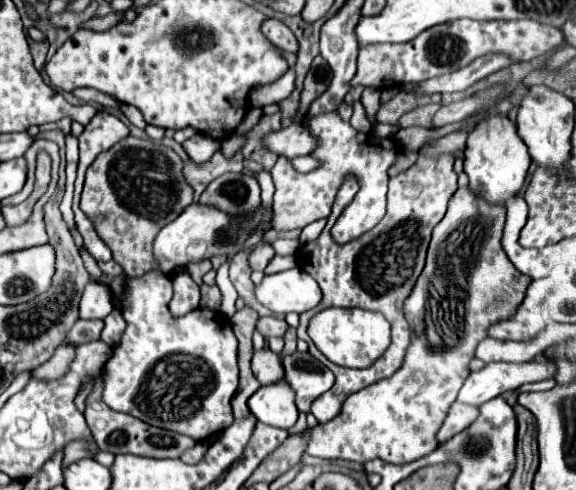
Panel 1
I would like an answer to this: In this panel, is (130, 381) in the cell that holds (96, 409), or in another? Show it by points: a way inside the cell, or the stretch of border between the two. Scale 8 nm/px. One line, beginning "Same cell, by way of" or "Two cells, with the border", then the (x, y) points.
Two cells, with the border (103, 369), (105, 374), (103, 375), (104, 389), (102, 400), (116, 412), (129, 414), (146, 424), (150, 424), (150, 426), (160, 428)

